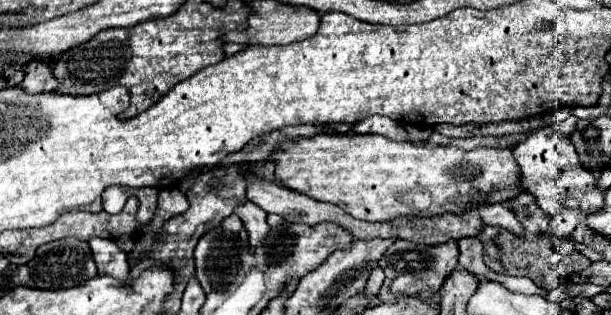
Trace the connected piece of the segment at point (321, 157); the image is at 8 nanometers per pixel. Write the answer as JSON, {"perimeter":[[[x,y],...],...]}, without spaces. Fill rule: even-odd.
{"perimeter":[[[316,135],[312,139],[282,143],[270,159],[276,163],[276,177],[284,187],[300,191],[318,201],[338,205],[352,217],[364,221],[392,221],[414,215],[430,217],[436,213],[460,215],[478,205],[504,203],[524,191],[520,167],[514,159],[514,151],[508,147],[476,147],[464,151],[452,145],[414,145],[406,141],[392,141],[380,135]]]}

